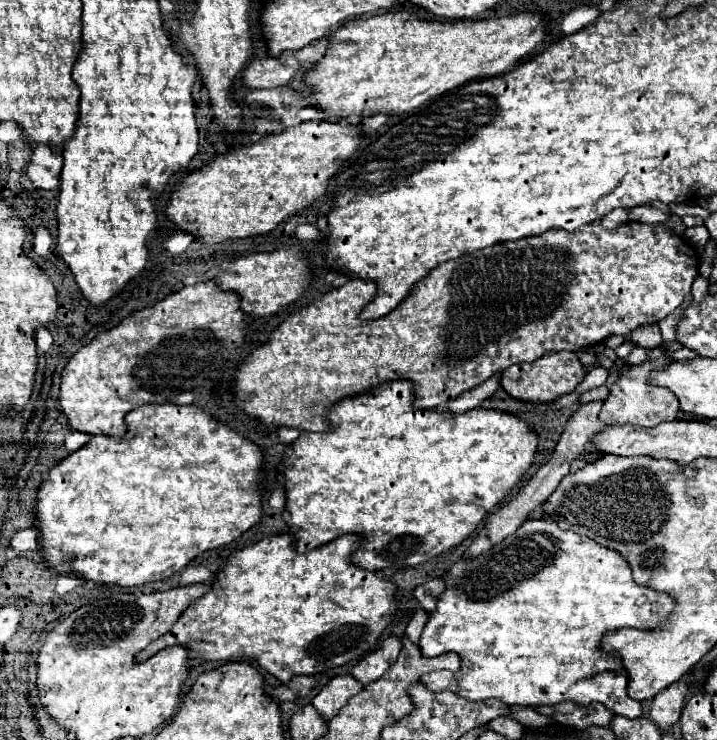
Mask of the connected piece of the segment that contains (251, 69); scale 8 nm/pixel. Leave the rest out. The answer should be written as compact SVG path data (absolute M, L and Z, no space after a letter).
M287 53L285 59L263 57L247 65L247 69L243 71L243 83L249 89L269 89L269 87L287 85L299 69L301 63L295 59L295 53Z

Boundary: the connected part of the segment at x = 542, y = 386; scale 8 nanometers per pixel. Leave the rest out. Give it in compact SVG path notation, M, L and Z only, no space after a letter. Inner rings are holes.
M553 351L539 357L533 363L517 363L501 373L501 385L505 391L523 401L553 401L565 393L571 393L585 377L585 367L573 351Z

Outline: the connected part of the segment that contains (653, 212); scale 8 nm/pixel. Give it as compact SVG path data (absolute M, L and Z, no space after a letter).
M643 205L643 207L635 207L629 211L629 221L641 221L641 223L661 223L669 219L669 213L663 213L655 207Z

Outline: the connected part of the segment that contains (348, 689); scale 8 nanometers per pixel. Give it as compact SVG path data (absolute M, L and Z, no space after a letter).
M339 675L339 677L331 679L319 691L319 695L315 695L313 707L323 717L323 721L329 723L341 711L341 707L349 701L349 697L357 695L361 689L363 689L363 685L357 679L353 679L351 675Z

